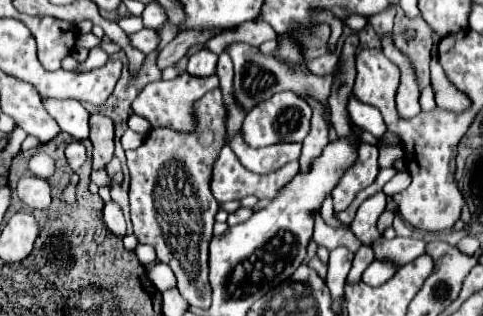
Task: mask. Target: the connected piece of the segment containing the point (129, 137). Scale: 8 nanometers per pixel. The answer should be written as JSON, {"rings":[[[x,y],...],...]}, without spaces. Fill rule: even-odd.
{"rings":[[[127,130],[127,132],[123,134],[123,138],[121,138],[123,150],[131,150],[131,148],[139,148],[139,146],[141,146],[141,142],[143,142],[143,138],[145,138],[145,136],[141,136],[141,134],[135,134],[133,130]]]}

